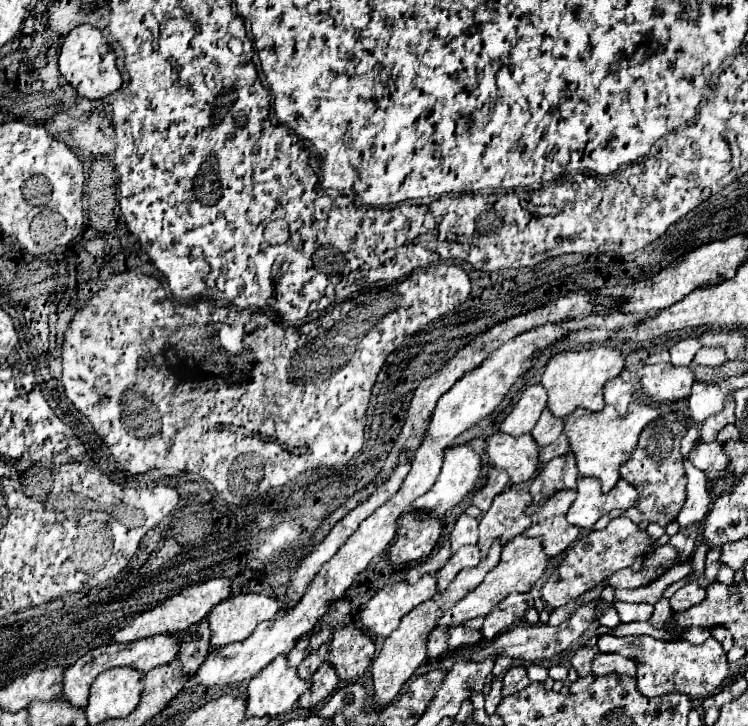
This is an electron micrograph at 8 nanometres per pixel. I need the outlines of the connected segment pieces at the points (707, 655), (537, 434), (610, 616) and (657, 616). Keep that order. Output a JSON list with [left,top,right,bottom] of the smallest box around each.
[[598,634,730,698],[532,408,564,446],[598,608,620,628],[650,598,672,630]]

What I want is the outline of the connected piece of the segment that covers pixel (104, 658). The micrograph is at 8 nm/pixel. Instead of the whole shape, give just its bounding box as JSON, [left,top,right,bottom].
[64,634,180,708]

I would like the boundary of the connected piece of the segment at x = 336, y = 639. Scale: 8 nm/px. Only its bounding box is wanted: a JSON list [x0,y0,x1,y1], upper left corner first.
[328,626,376,682]

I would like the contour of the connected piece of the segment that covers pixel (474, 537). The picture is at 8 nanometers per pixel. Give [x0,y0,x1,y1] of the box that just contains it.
[450,514,478,552]

